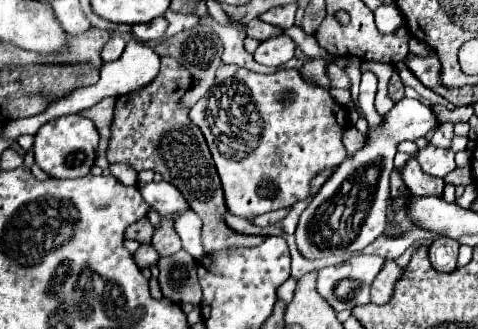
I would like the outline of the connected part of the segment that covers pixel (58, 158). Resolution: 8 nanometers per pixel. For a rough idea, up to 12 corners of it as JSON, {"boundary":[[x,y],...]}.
{"boundary":[[82,115],[36,133],[36,165],[58,179],[84,177],[98,139]]}

